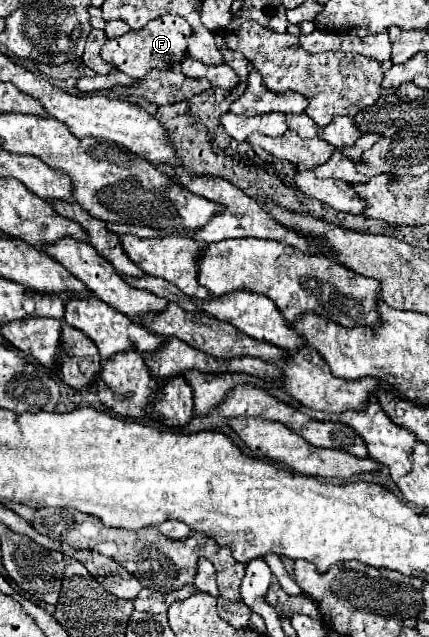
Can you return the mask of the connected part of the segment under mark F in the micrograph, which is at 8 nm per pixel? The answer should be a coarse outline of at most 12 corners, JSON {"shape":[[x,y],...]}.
{"shape":[[180,16],[108,40],[100,56],[142,78],[186,56],[192,30]]}

